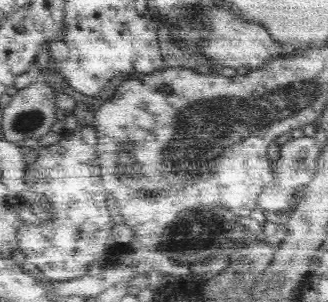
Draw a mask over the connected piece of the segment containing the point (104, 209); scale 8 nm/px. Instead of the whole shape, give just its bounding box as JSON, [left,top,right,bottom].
[18,126,128,282]

